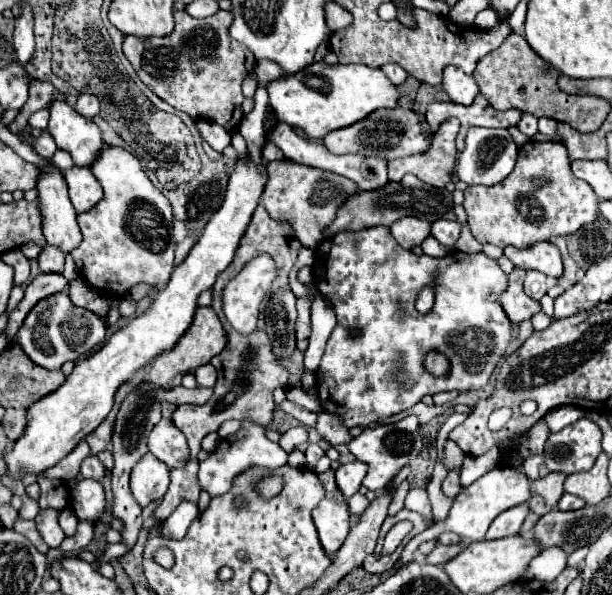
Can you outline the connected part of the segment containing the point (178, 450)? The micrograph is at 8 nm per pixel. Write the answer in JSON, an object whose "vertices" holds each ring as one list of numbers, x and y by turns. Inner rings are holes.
{"vertices":[[161,419,149,435,149,451,169,469,181,467,187,461,187,441,181,431,169,421]]}

